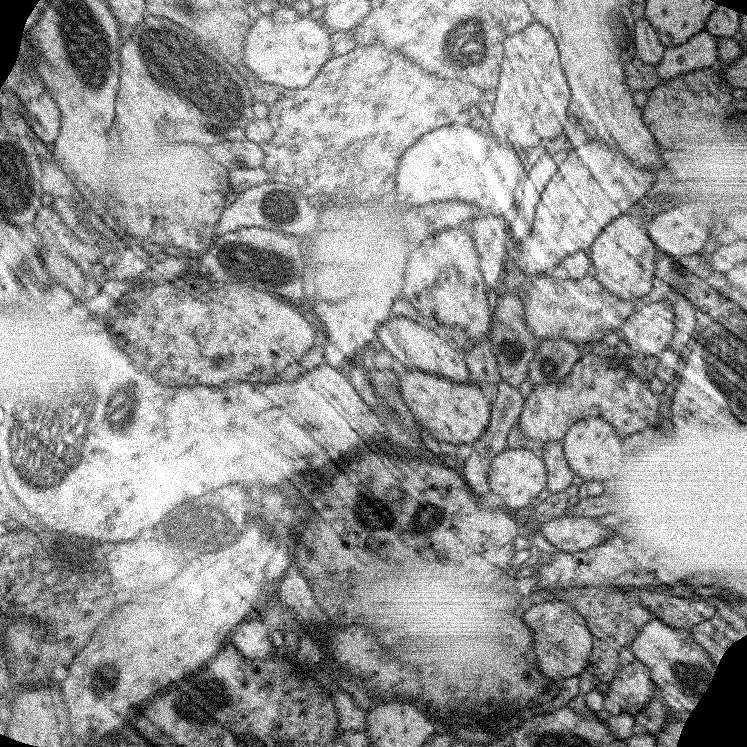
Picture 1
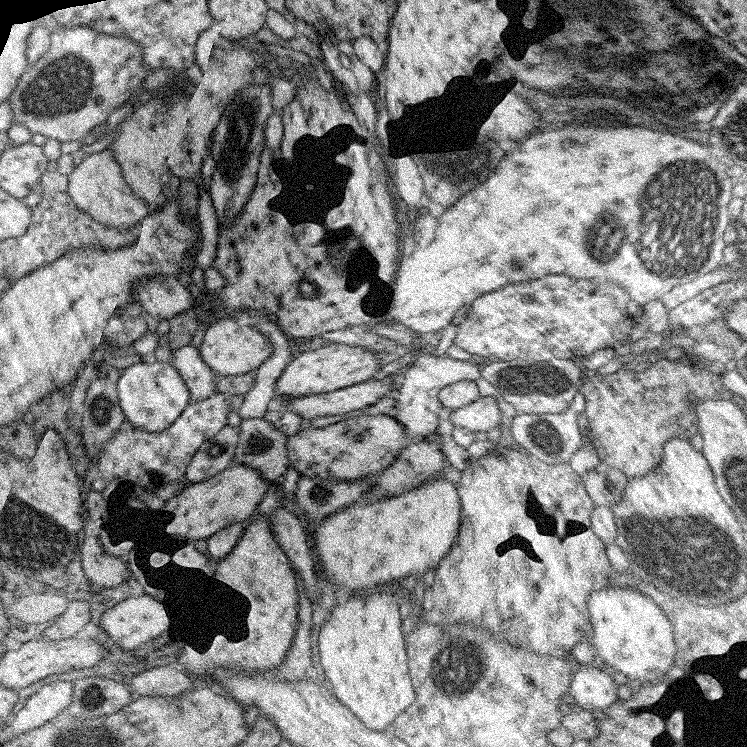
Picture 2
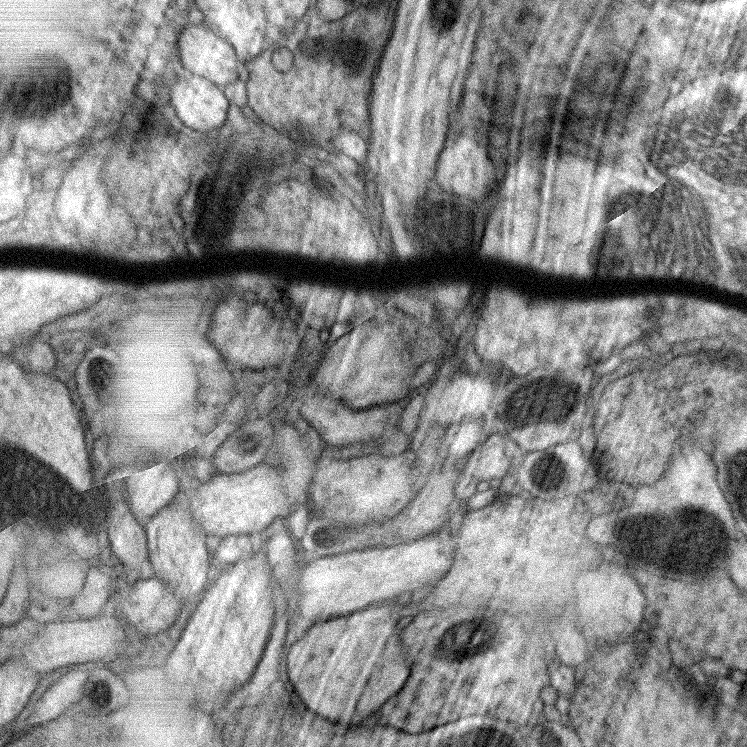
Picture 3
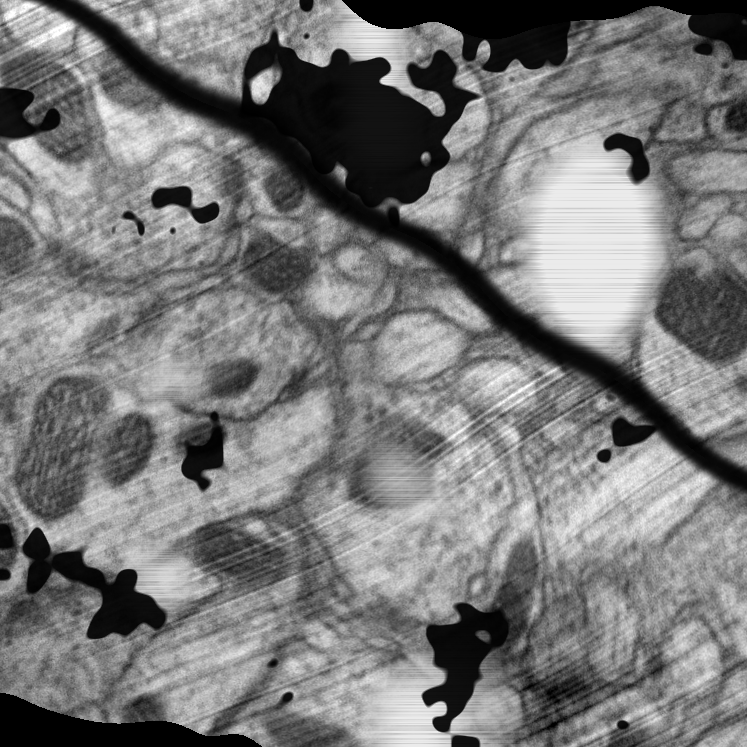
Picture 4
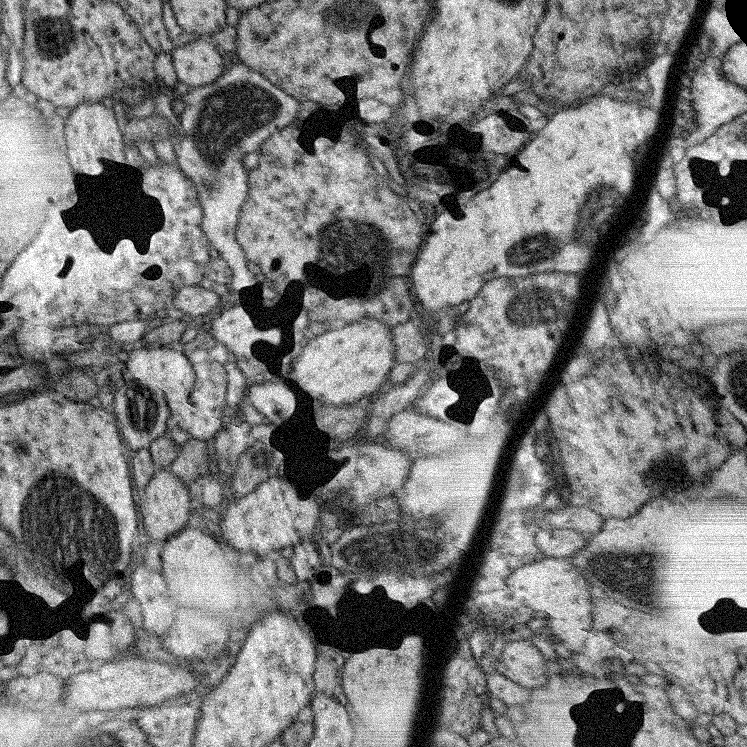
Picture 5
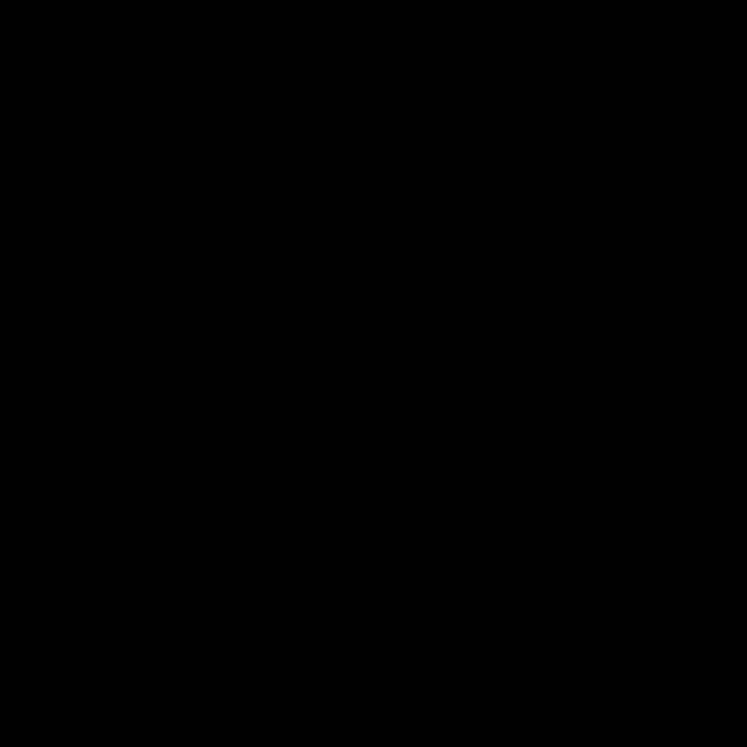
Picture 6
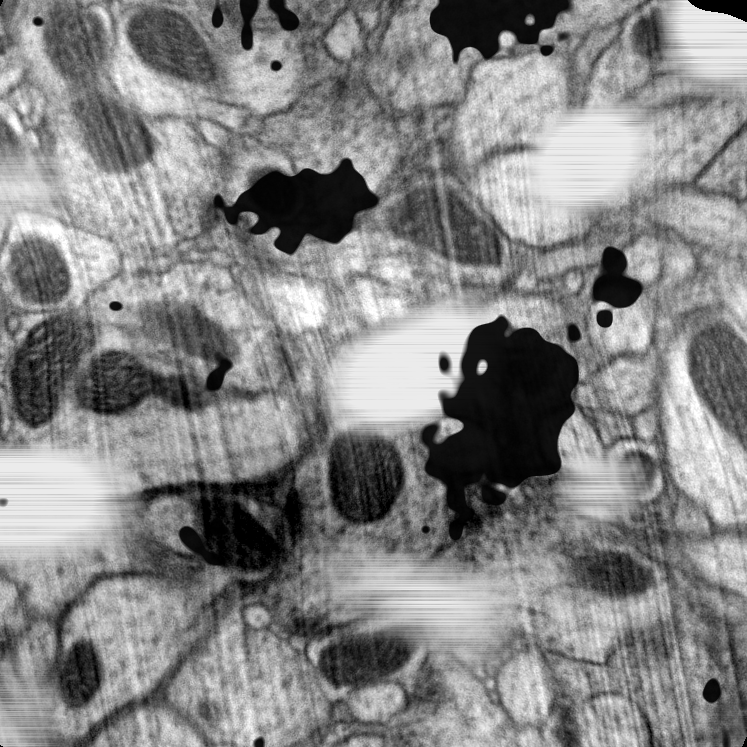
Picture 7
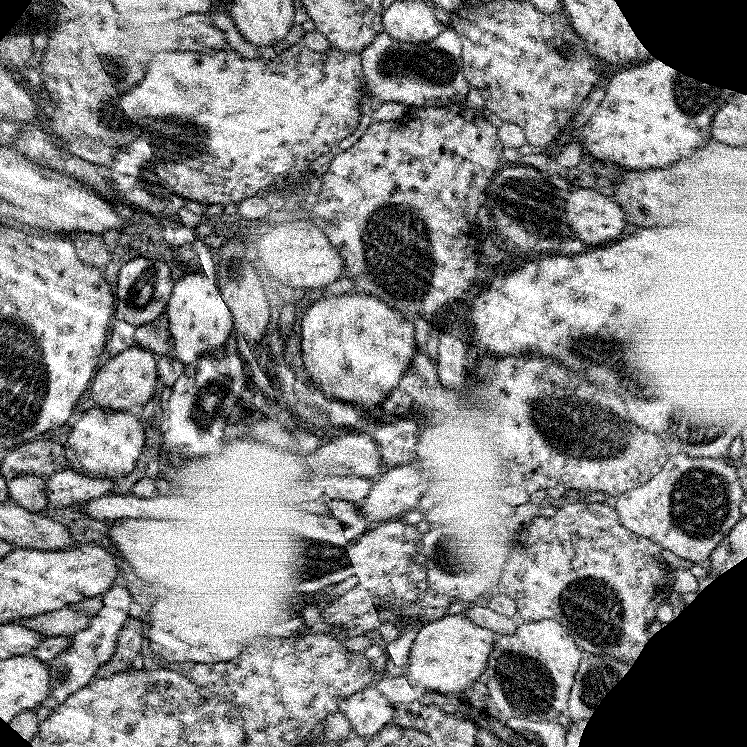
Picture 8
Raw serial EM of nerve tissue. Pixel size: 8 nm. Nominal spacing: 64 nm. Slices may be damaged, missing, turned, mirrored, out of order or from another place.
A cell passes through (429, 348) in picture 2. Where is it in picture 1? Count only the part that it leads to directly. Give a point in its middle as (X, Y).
(345, 324)

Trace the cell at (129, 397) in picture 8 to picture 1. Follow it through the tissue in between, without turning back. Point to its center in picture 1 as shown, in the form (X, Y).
(646, 333)

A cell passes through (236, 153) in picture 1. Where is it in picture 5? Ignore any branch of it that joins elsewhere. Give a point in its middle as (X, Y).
(577, 519)

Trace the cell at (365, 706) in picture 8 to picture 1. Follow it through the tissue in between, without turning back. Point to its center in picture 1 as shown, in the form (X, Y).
(346, 11)

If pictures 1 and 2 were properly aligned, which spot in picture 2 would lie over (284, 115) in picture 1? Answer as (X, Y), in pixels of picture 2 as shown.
(589, 554)

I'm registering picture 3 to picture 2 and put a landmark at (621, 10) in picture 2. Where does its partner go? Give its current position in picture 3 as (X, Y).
(533, 20)

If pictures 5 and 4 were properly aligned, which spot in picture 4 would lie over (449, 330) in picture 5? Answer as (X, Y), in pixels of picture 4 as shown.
(309, 370)

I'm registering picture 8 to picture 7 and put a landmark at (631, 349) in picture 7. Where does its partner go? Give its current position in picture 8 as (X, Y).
(99, 418)

